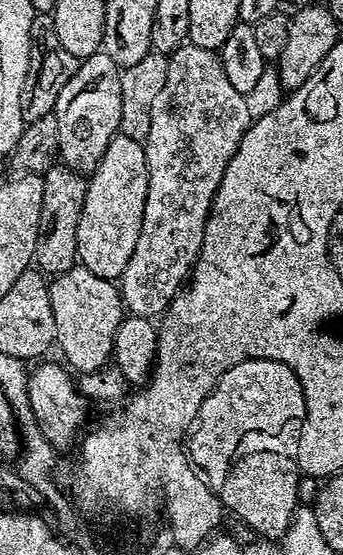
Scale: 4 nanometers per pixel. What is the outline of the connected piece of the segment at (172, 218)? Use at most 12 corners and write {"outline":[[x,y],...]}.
{"outline":[[185,44],[144,141],[142,232],[118,282],[163,315],[250,125],[217,51]]}

